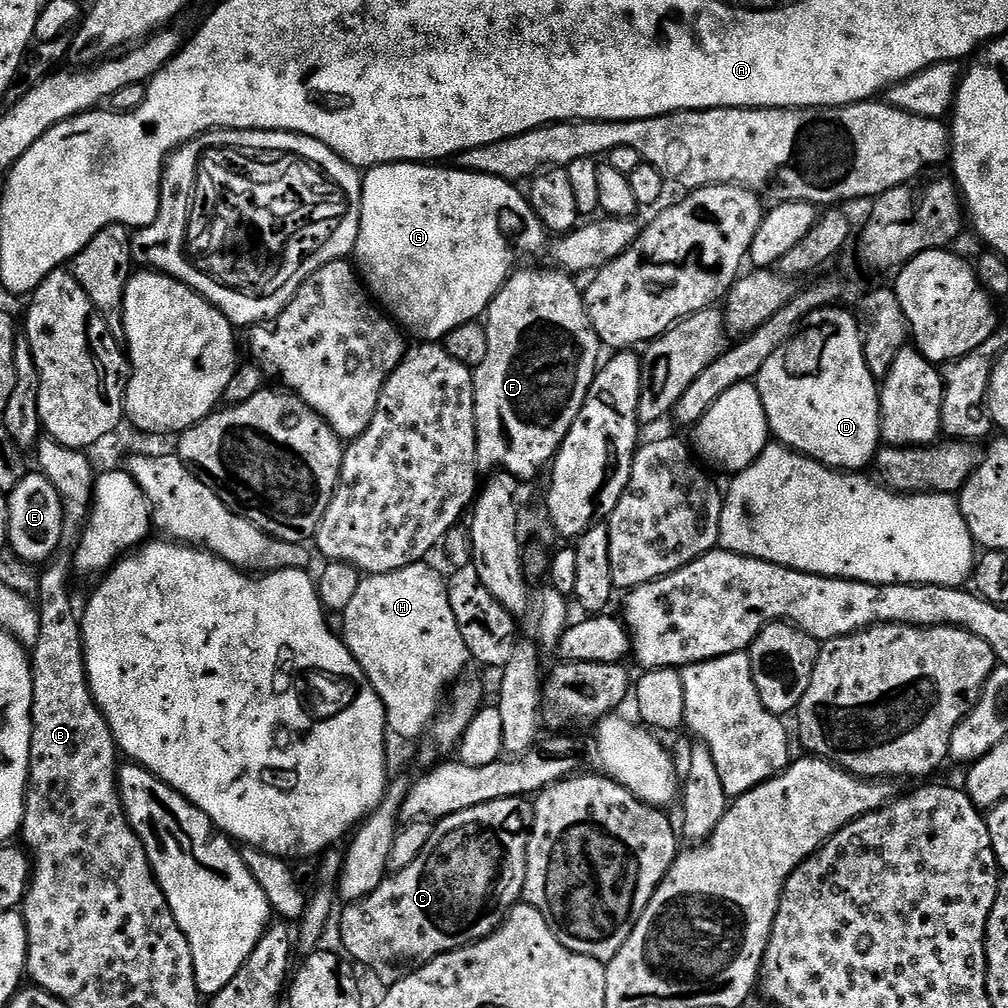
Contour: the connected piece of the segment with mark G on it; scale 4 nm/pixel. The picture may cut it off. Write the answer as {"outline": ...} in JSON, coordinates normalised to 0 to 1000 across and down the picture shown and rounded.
{"outline":[[[394,161],[392,163],[375,163],[372,167],[366,167],[359,175],[359,196],[357,197],[357,227],[353,237],[353,248],[351,251],[351,262],[355,267],[355,273],[363,283],[364,289],[371,295],[372,301],[398,326],[410,329],[417,333],[421,339],[439,338],[440,332],[462,319],[479,314],[484,309],[484,301],[492,295],[492,289],[503,280],[510,267],[523,254],[536,254],[540,245],[546,237],[536,217],[530,212],[524,195],[519,189],[515,190],[513,184],[506,179],[490,177],[486,173],[474,173],[473,171],[462,171],[455,165],[440,167],[444,165],[434,165],[429,161]]]}

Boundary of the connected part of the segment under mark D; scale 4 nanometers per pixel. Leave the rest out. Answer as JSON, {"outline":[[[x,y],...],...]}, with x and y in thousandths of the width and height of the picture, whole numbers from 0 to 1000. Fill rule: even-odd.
{"outline":[[[826,304],[813,306],[810,310],[804,311],[800,318],[801,323],[795,324],[790,332],[785,333],[776,343],[772,343],[772,347],[768,347],[768,351],[764,351],[764,355],[760,355],[756,367],[748,375],[748,383],[756,395],[756,403],[760,407],[763,430],[778,443],[786,445],[787,448],[794,448],[798,452],[803,452],[804,455],[810,456],[813,460],[818,460],[820,464],[857,466],[860,460],[862,463],[868,457],[869,449],[875,440],[873,432],[873,386],[870,374],[866,373],[864,367],[859,363],[850,314],[846,311],[844,313],[843,311],[836,310],[835,307],[836,305]]]}

